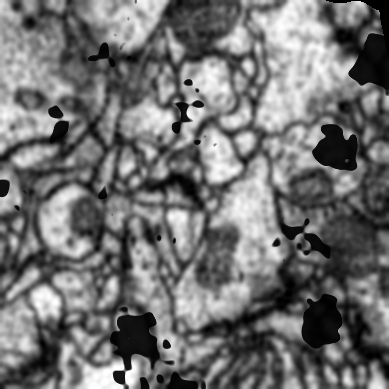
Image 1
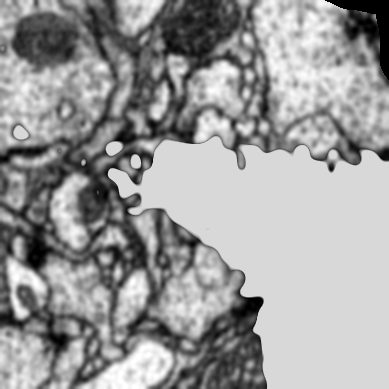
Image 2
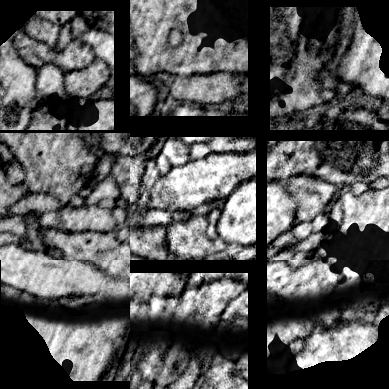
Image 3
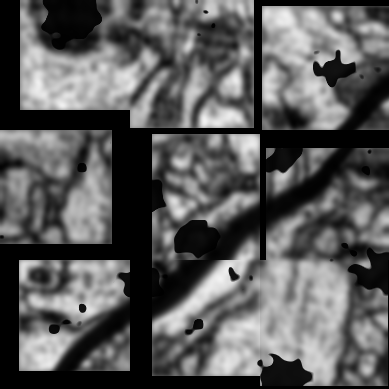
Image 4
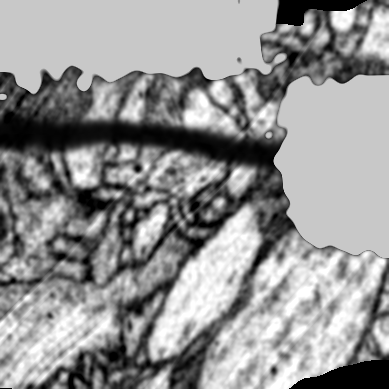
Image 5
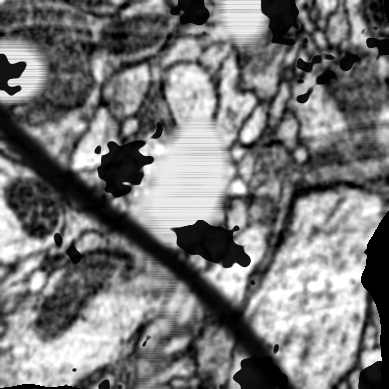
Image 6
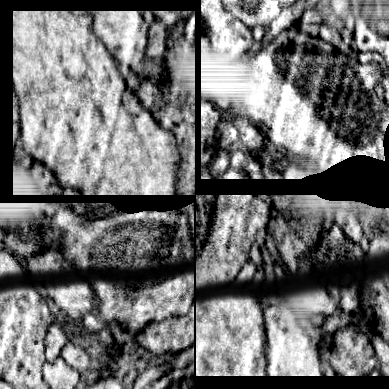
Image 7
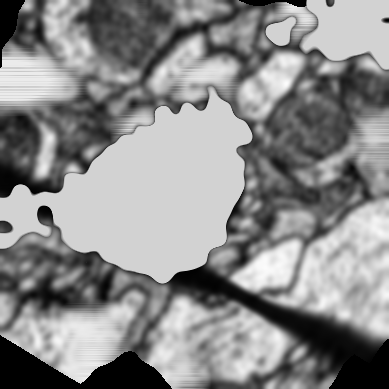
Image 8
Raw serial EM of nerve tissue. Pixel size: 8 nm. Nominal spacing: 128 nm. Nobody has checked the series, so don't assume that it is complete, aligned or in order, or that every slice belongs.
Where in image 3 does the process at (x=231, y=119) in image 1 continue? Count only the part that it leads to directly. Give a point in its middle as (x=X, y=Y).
(x=283, y=259)

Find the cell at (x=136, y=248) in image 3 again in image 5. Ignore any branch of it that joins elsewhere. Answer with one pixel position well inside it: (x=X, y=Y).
(x=216, y=210)

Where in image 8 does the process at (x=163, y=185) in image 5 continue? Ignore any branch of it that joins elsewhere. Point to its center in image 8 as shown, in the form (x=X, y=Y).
(x=222, y=262)

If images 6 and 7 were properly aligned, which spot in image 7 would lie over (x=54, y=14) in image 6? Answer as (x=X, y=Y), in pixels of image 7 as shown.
(x=134, y=234)

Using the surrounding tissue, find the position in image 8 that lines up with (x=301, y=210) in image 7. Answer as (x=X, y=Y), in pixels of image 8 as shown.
(x=359, y=90)

